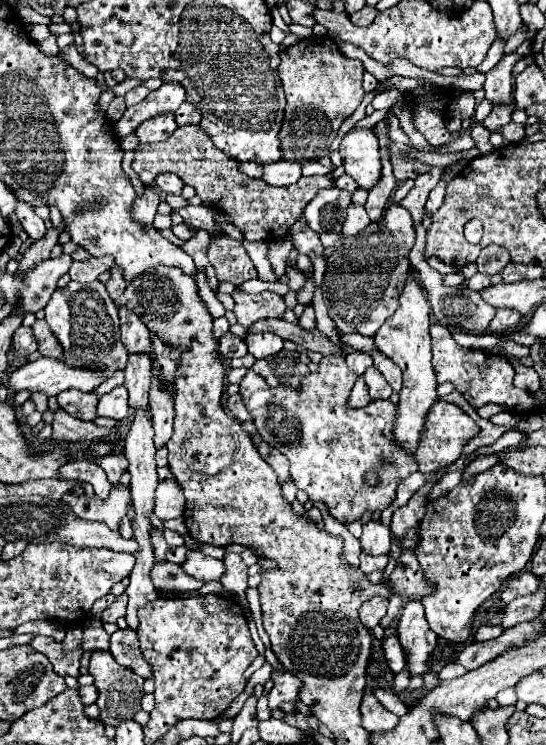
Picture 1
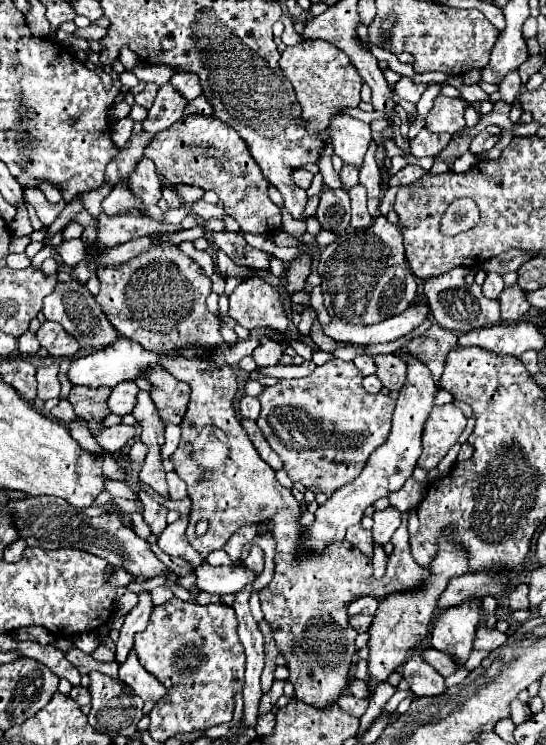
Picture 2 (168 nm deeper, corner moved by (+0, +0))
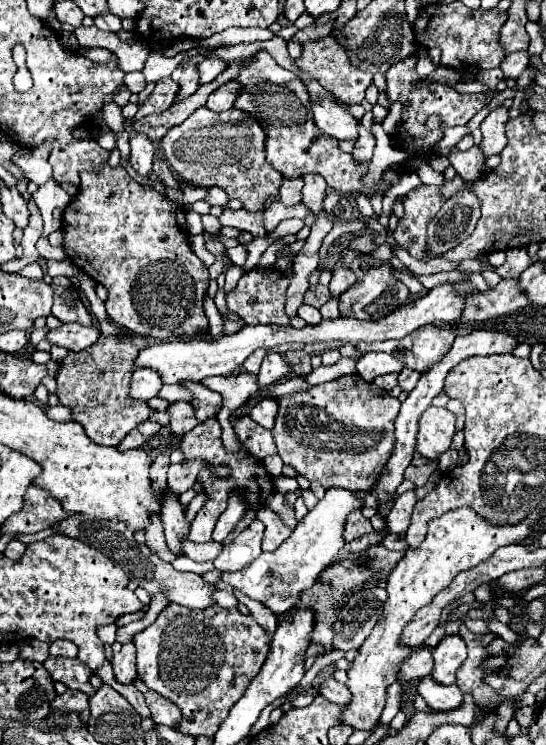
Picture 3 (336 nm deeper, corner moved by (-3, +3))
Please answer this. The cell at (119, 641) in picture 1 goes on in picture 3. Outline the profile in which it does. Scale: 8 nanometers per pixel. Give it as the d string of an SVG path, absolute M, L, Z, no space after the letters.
M134 679L134 685L146 697L146 705L148 705L148 709L152 713L154 723L162 723L162 725L168 725L168 727L176 727L176 723L180 719L178 707L170 699L164 699L162 695L158 695L150 687L146 687L146 683L142 683L142 679Z

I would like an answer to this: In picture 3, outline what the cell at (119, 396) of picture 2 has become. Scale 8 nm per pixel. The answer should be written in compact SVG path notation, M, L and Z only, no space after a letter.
M136 369L132 373L132 381L130 381L130 397L140 399L140 401L148 401L148 399L156 397L160 387L162 387L162 379L156 371Z

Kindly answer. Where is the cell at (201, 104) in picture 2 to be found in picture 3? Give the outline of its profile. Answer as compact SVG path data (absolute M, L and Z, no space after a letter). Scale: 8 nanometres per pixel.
M230 81L230 83L226 83L226 85L222 85L210 93L206 107L210 107L212 111L226 111L232 107L236 93L238 93L238 85L234 81Z

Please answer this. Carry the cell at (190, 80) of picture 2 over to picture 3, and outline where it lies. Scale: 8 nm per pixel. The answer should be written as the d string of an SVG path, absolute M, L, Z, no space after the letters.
M212 57L204 59L204 61L198 65L200 85L206 85L206 83L214 81L214 79L216 79L216 77L226 69L226 67L228 67L228 63L222 61L222 59L212 59Z

